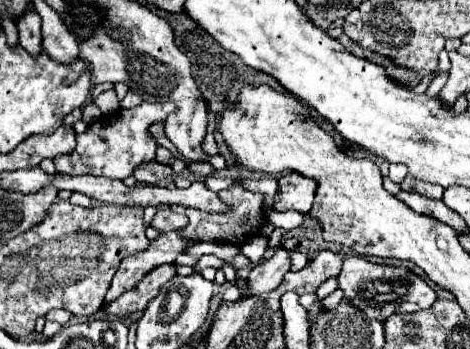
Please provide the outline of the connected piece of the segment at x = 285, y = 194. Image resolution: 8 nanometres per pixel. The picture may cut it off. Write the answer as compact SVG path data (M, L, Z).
M288 173L278 179L278 199L274 201L274 211L298 211L308 213L316 193L316 181L306 179L298 173Z

